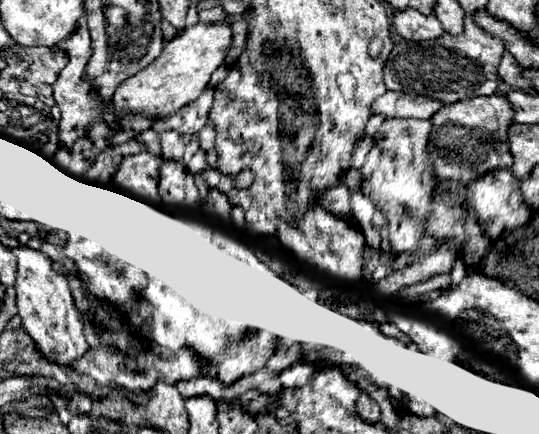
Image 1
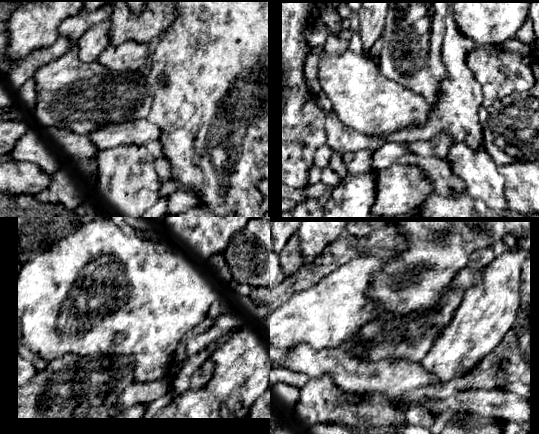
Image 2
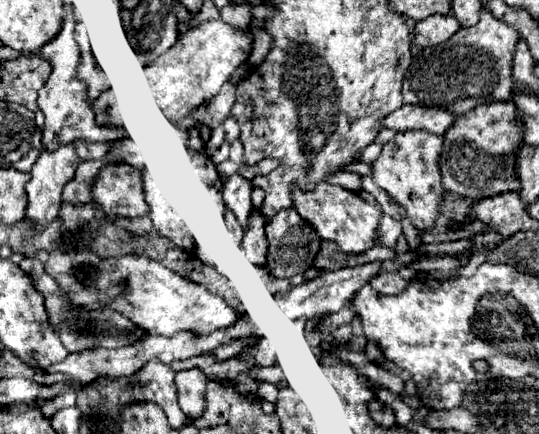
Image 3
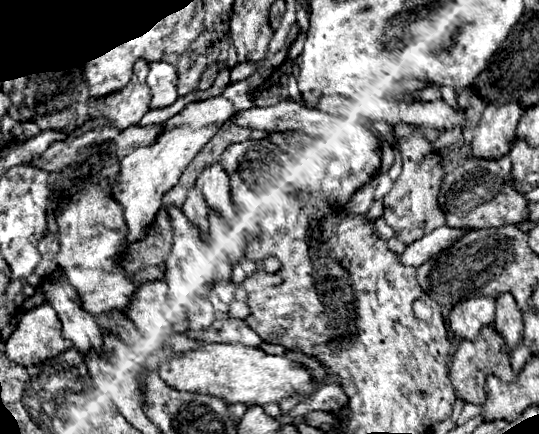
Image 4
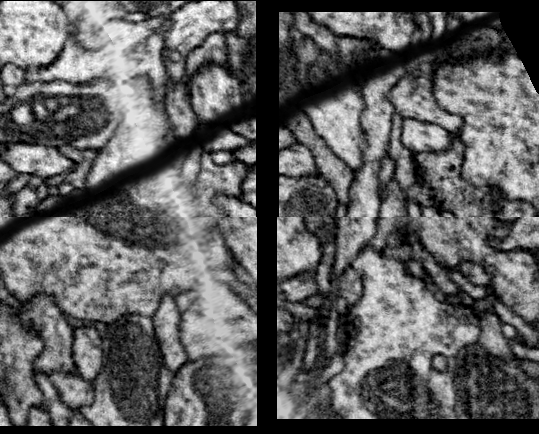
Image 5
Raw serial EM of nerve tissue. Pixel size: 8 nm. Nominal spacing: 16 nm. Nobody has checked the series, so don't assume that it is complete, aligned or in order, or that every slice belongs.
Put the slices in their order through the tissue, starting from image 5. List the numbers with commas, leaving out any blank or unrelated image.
5, 3, 2, 1, 4

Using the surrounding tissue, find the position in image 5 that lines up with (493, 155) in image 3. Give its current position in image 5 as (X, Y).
(208, 412)

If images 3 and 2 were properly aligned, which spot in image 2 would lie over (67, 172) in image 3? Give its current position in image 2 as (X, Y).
(459, 167)

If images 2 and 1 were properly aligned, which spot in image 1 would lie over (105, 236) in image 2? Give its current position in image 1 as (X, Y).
(470, 293)

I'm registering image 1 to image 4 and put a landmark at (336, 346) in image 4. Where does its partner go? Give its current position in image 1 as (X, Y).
(270, 50)

